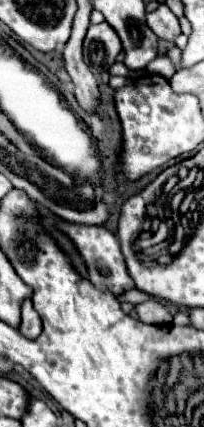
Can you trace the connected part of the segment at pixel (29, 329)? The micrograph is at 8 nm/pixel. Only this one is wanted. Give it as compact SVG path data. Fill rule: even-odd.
M29 298L23 302L23 316L21 316L21 318L23 318L23 320L21 320L19 332L21 332L25 338L29 338L29 340L37 338L37 336L41 334L41 318L39 318L39 314L33 310L33 304L31 304Z

